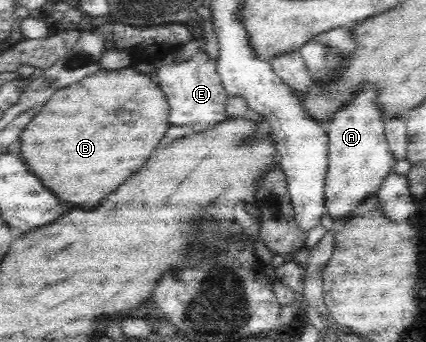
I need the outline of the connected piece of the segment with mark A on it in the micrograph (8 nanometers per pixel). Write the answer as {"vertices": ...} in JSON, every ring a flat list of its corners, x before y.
{"vertices":[[364,91,332,119,328,139,328,169,323,189,325,213,332,221,340,221,357,214,358,207,377,193,396,165,385,138,380,111,374,103,374,91]]}

